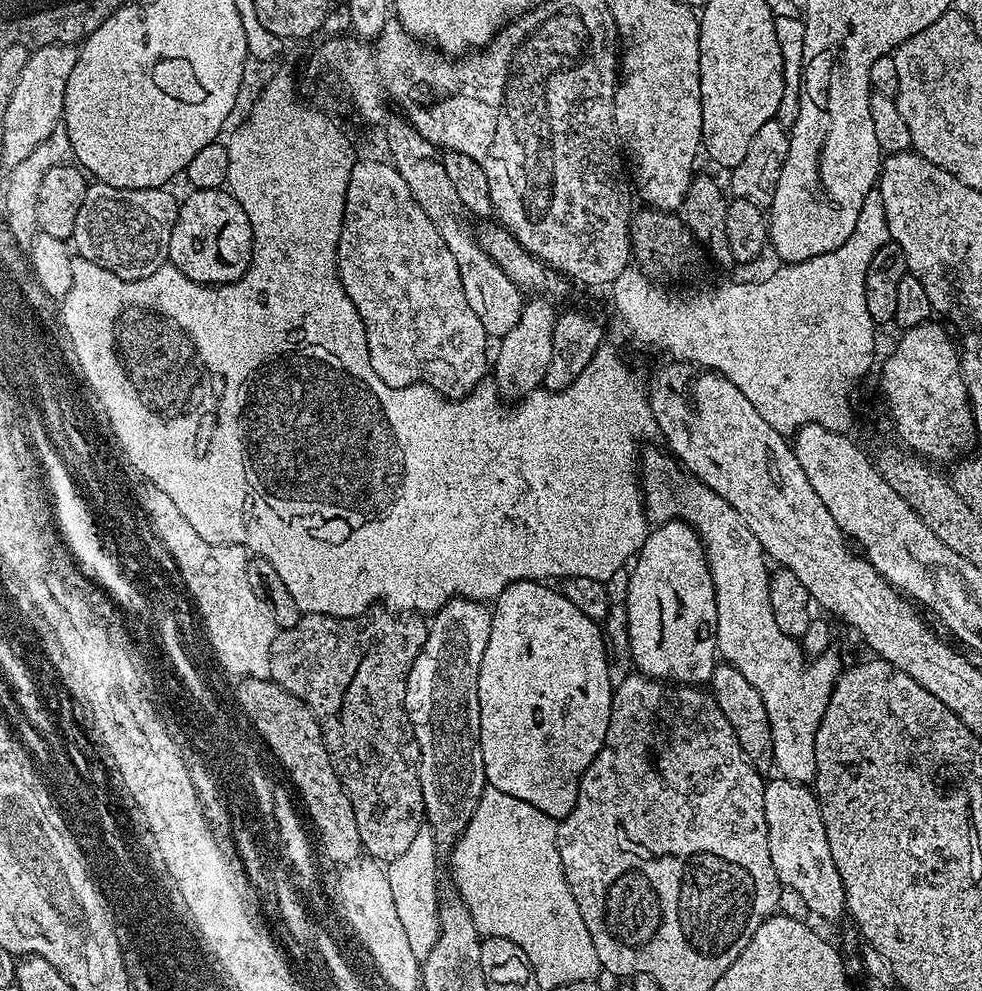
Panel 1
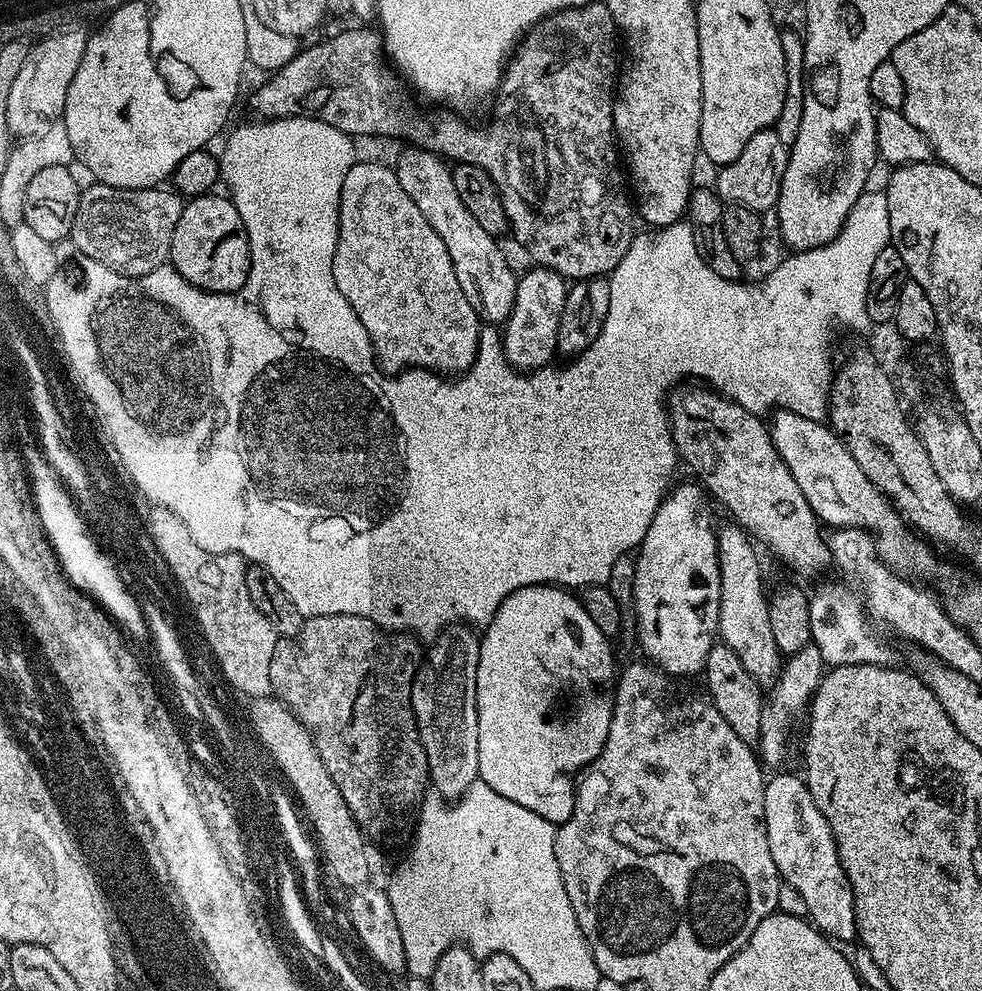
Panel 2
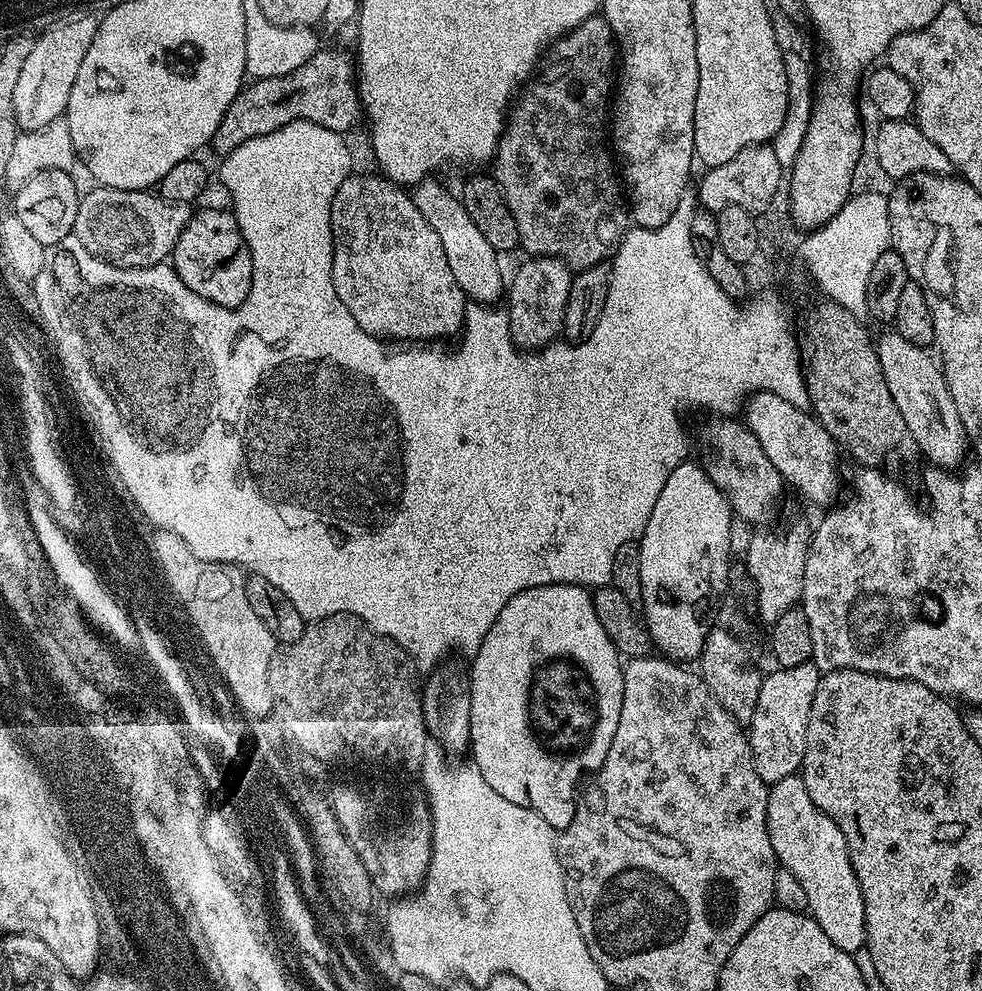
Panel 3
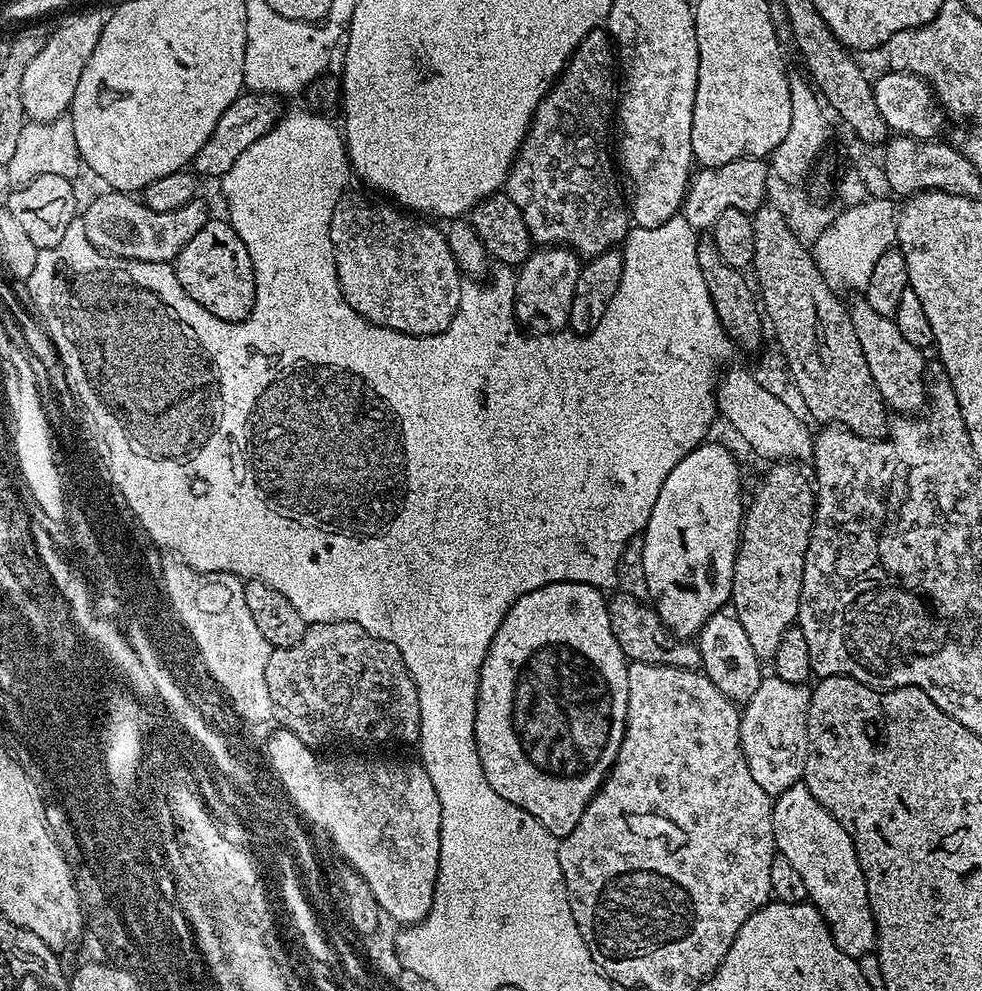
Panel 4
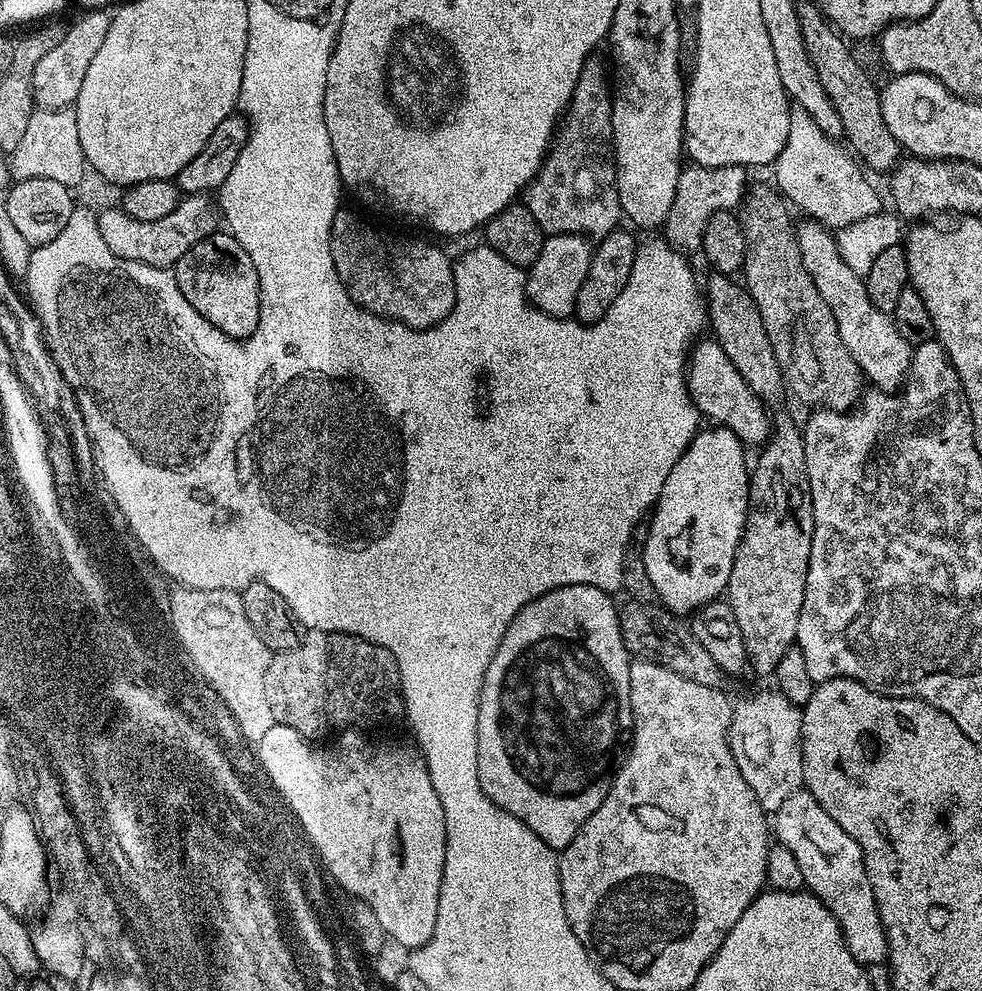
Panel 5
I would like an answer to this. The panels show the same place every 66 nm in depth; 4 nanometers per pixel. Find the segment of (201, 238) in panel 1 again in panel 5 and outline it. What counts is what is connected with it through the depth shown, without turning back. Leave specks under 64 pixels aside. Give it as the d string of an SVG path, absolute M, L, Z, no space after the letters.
M217 230L211 236L202 238L202 242L198 242L193 248L186 250L186 254L182 254L182 258L174 265L174 271L178 290L182 290L186 302L190 302L197 317L215 331L217 328L224 338L243 340L256 329L260 317L258 274L254 270L254 262L250 262L250 254L246 254L246 250L242 250L242 246L231 231Z

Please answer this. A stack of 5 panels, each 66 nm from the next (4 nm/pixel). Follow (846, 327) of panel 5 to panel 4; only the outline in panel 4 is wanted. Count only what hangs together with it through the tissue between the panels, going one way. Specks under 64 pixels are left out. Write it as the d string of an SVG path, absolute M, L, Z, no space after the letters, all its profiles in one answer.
M863 298L857 300L857 304L852 304L850 308L854 334L858 338L862 354L866 356L866 366L870 366L870 374L874 374L874 382L885 405L896 414L919 413L926 404L925 353L910 346L910 342L902 338L893 317L878 314L878 310L871 308Z

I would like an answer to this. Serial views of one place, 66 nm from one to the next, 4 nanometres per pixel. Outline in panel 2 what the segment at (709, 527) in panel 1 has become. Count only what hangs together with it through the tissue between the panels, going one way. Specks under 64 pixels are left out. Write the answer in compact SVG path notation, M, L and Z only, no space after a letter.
M735 522L719 529L716 541L722 574L719 639L742 658L742 664L755 680L775 681L782 669L782 653L770 630L769 597L764 596L764 580L760 577L760 556L751 536Z

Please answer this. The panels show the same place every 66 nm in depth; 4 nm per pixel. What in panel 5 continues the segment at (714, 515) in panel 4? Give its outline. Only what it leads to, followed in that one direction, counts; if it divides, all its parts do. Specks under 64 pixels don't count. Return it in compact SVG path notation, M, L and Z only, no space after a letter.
M708 426L697 431L693 440L688 443L688 449L678 458L678 462L672 464L670 478L666 478L666 484L662 486L662 494L656 500L656 507L651 513L652 525L646 528L644 538L644 561L646 562L646 574L650 574L650 582L654 586L659 603L669 612L675 612L677 616L684 618L697 612L703 604L709 604L711 600L719 600L725 595L730 578L730 566L734 566L734 554L740 539L744 533L744 523L748 517L748 482L750 479L749 465L744 465L744 452L746 446L737 438L729 428L723 426Z

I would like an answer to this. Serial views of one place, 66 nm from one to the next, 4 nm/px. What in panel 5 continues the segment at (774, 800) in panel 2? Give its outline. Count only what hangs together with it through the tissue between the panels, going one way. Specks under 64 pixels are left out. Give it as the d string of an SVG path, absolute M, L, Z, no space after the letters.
M806 790L790 794L786 802L774 814L774 836L786 850L794 854L798 867L802 869L804 888L827 906L830 914L844 931L844 941L854 958L865 966L883 964L888 959L888 936L884 932L878 906L874 902L874 890L870 890L870 878L866 874L864 855L850 838L818 806L818 798Z

